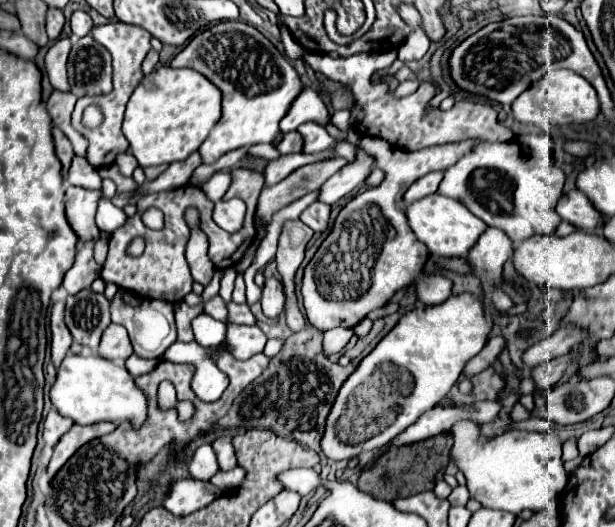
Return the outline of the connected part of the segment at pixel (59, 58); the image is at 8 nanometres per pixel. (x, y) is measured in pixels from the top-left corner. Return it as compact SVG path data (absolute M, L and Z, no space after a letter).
M70 36L58 38L46 54L46 70L48 70L50 84L54 86L54 90L60 90L60 92L70 92L67 62L71 48Z

